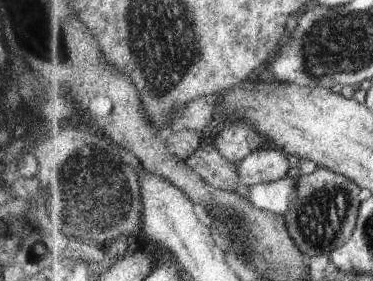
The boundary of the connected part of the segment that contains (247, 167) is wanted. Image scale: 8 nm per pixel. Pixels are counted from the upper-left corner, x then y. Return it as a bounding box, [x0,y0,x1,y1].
[238,144,289,188]

